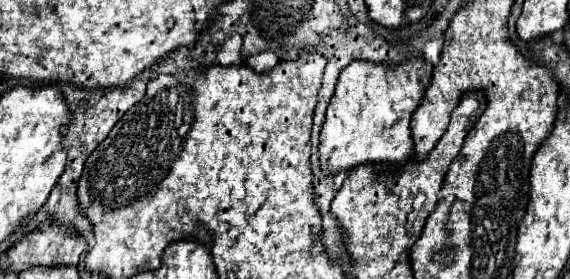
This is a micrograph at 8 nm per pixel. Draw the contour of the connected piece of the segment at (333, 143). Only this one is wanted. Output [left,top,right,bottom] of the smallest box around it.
[320,58,432,172]

